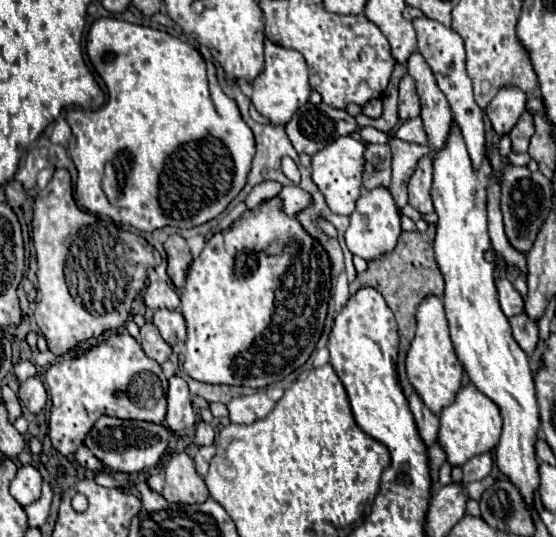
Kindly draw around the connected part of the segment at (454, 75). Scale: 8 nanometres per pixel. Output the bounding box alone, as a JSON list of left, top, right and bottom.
[414,17,486,171]

